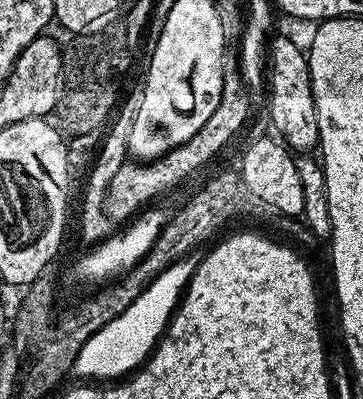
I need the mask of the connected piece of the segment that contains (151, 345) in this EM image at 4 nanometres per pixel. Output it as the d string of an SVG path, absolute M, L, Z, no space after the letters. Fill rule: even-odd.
M193 250L169 265L149 283L122 314L116 316L106 326L99 328L79 351L73 373L84 378L116 380L135 371L155 349L167 329L168 321L175 313L184 289L200 264L202 256L198 253L199 251Z

